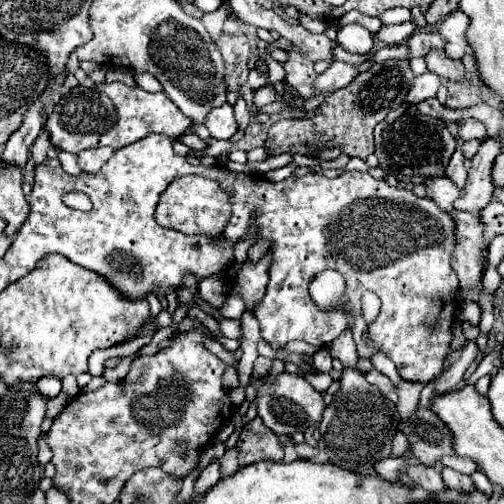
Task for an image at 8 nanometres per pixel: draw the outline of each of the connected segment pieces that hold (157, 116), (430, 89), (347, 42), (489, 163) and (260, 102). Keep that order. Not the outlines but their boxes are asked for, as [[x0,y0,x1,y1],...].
[[45,82,191,152],[407,72,443,104],[337,24,373,54],[455,136,503,216],[253,86,275,108]]

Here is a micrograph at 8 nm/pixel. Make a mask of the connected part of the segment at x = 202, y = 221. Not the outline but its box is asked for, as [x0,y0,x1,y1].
[155,174,231,238]

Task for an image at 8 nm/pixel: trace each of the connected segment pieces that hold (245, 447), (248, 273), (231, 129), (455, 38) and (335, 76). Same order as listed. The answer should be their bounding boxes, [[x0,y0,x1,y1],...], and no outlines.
[[239,416,283,466],[237,254,271,310],[205,104,237,140],[439,10,469,60],[315,60,359,94]]

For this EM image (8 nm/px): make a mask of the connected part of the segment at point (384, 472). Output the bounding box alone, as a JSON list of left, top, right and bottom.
[375,456,407,482]

